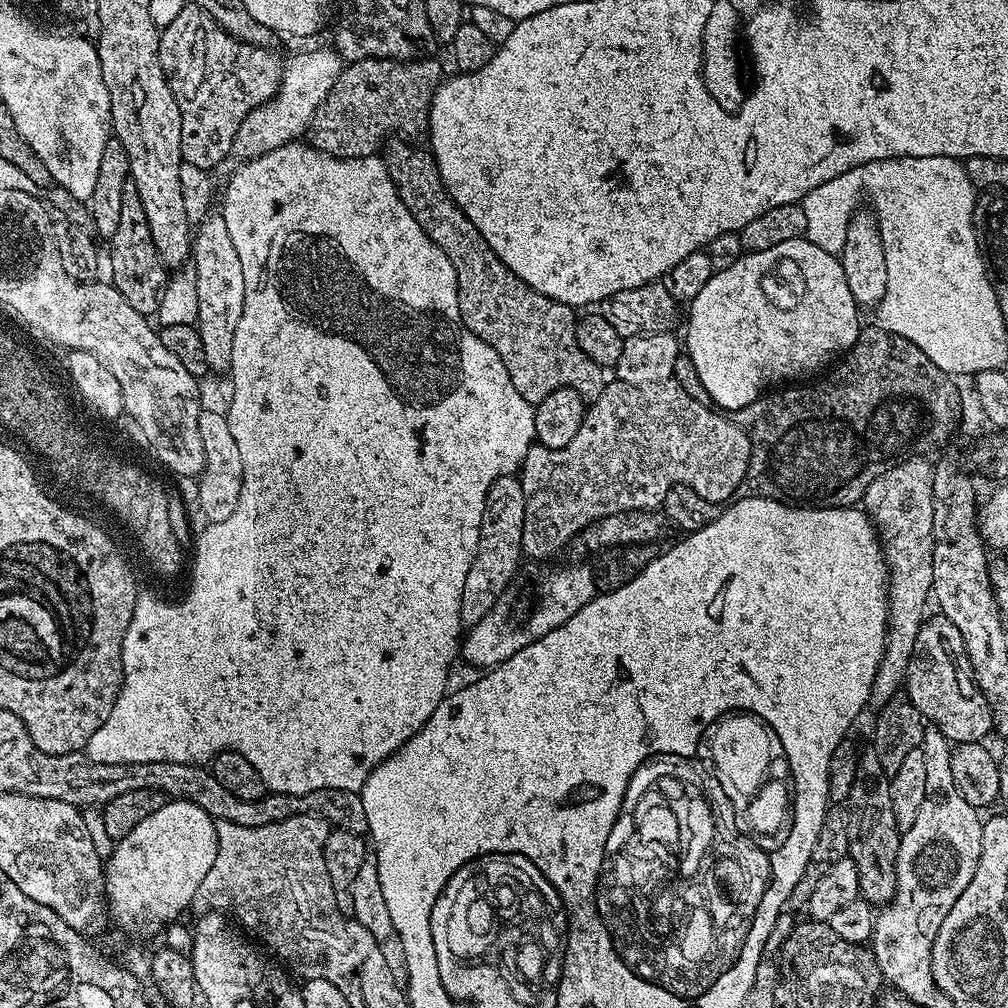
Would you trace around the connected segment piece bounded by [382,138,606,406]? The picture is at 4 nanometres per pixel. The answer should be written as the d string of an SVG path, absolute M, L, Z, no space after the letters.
M404 138L389 139L383 145L382 159L406 210L414 214L414 222L426 230L434 246L438 246L438 250L442 250L442 254L446 254L454 266L454 274L458 278L458 310L462 314L462 322L473 334L482 338L486 346L493 348L498 358L502 358L502 366L506 366L506 374L510 374L510 382L514 382L514 390L518 390L518 394L522 394L522 398L526 398L533 406L540 404L546 394L559 388L578 390L585 402L598 399L604 392L606 372L598 366L598 362L590 362L590 358L582 354L582 346L578 346L577 313L569 304L546 298L546 294L538 294L534 286L526 286L526 282L522 282L522 278L518 278L518 274L514 274L514 270L510 270L506 262L494 254L494 250L490 250L478 226L474 226L474 222L462 214L454 198L450 198L435 160L427 151L419 152L412 144L415 143Z

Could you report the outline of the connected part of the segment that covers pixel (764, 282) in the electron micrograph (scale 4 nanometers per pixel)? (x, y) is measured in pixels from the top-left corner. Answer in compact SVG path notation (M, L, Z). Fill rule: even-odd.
M807 238L781 242L778 246L771 246L768 250L758 250L757 252L745 251L743 254L737 255L735 260L725 263L721 268L724 268L721 272L720 269L713 271L710 282L706 282L706 286L702 286L698 298L694 298L687 305L688 333L682 336L682 344L686 349L686 360L692 363L693 369L691 368L691 371L694 373L694 380L697 380L704 387L705 394L703 393L703 395L717 409L723 410L725 413L739 413L741 408L750 406L750 402L760 399L773 386L780 386L785 382L795 381L792 380L795 376L804 376L807 372L814 371L819 364L826 363L831 356L837 355L836 357L839 357L854 346L854 342L861 334L861 309L856 303L854 294L850 294L850 286L846 286L846 274L842 274L839 255L834 252L827 252Z

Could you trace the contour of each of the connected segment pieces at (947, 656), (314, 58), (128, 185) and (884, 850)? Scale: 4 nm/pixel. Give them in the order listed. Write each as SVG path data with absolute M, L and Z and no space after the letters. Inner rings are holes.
M936 614L934 618L925 619L918 630L918 638L914 642L912 656L908 659L908 672L904 675L903 687L906 689L906 698L911 702L921 716L931 727L938 729L953 745L978 744L985 738L984 735L994 728L992 712L988 709L986 698L980 693L976 679L970 666L970 658L964 649L962 634L945 616Z
M335 47L316 48L313 52L300 52L284 60L284 73L276 95L259 104L248 114L232 143L232 156L241 161L253 160L283 144L299 141L312 124L318 106L330 94L334 82L340 77L342 61Z
M131 178L122 186L122 210L118 230L114 230L110 247L112 287L118 289L122 298L126 298L126 302L130 302L130 306L134 306L138 314L155 317L158 306L162 306L162 294L166 294L170 272L158 258L158 250L154 246L154 238L150 238L150 226L146 222L146 210L142 210L142 198L138 198L138 186L134 186Z
M860 774L846 803L849 846L847 856L858 866L860 896L873 906L891 903L896 893L896 863L901 833L894 822L894 801L890 798L891 779L884 774Z

